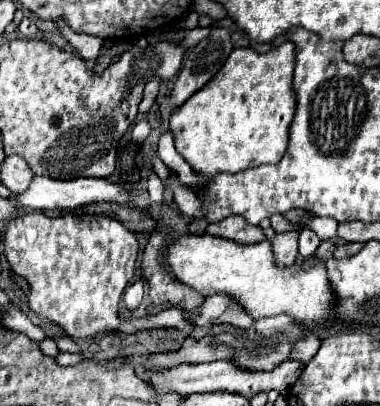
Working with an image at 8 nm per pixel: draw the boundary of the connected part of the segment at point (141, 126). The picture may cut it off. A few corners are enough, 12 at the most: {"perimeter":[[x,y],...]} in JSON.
{"perimeter":[[138,118],[132,126],[132,140],[144,142],[150,134],[148,120]]}

